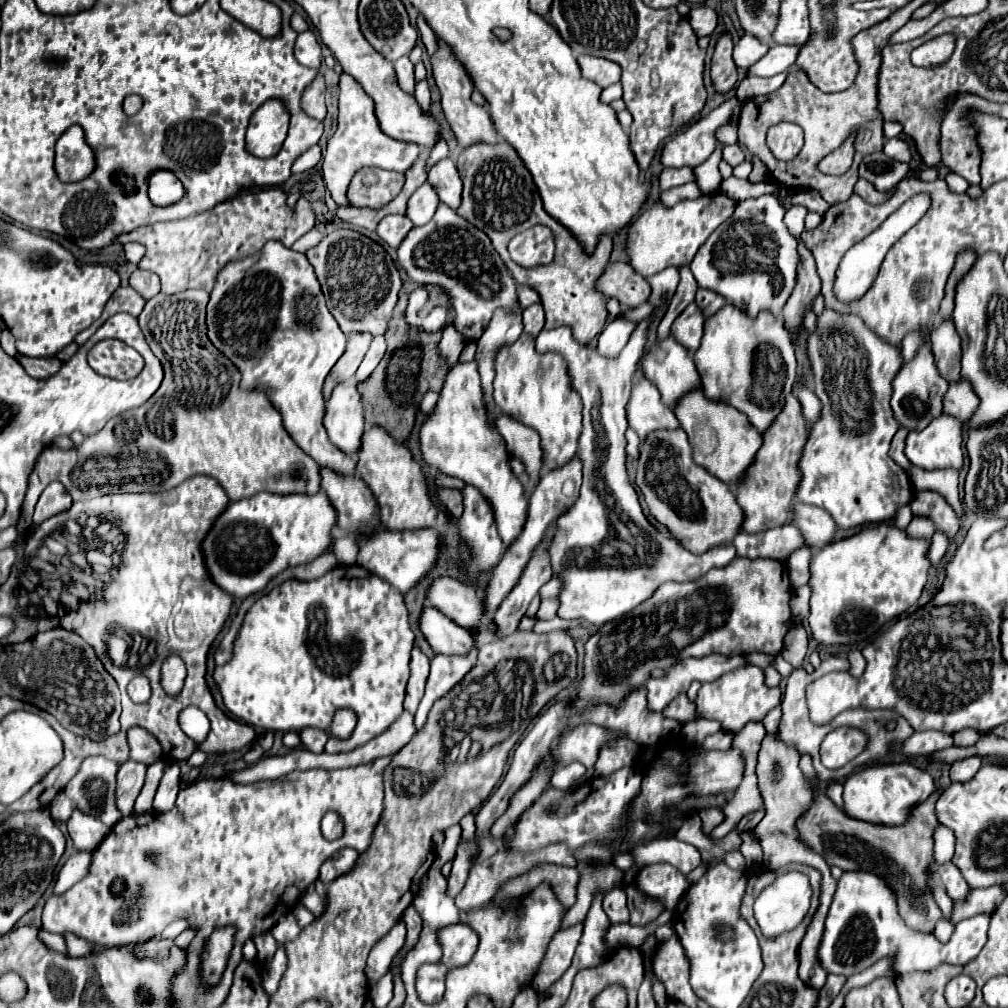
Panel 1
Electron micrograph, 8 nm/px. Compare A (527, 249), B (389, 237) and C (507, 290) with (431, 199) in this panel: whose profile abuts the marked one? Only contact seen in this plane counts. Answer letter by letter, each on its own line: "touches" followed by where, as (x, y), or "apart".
A: apart
B: touches (409, 219)
C: touches (430, 219)

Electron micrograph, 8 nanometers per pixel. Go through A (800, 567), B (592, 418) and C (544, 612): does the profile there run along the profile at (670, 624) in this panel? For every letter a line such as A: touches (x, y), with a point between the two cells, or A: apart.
A: touches (788, 575)
B: touches (660, 585)
C: apart

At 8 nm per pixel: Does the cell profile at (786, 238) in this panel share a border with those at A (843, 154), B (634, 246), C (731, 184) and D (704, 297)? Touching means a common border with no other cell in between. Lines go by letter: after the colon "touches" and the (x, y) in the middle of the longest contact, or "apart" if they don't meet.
A: apart
B: touches (712, 232)
C: touches (756, 197)
D: touches (714, 292)

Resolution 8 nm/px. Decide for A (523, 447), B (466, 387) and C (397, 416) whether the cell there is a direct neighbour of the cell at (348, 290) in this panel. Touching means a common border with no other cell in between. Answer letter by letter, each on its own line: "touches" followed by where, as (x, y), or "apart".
A: apart
B: apart
C: touches (393, 308)

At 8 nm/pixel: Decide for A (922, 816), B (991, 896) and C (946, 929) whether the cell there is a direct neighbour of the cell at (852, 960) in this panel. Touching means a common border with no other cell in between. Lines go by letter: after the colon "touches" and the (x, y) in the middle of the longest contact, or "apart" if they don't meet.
A: touches (896, 898)
B: touches (971, 917)
C: touches (947, 940)

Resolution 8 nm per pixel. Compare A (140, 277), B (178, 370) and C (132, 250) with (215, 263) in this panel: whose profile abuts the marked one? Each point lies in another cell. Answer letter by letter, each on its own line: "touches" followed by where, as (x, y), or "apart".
A: touches (151, 272)
B: touches (184, 291)
C: touches (144, 248)

